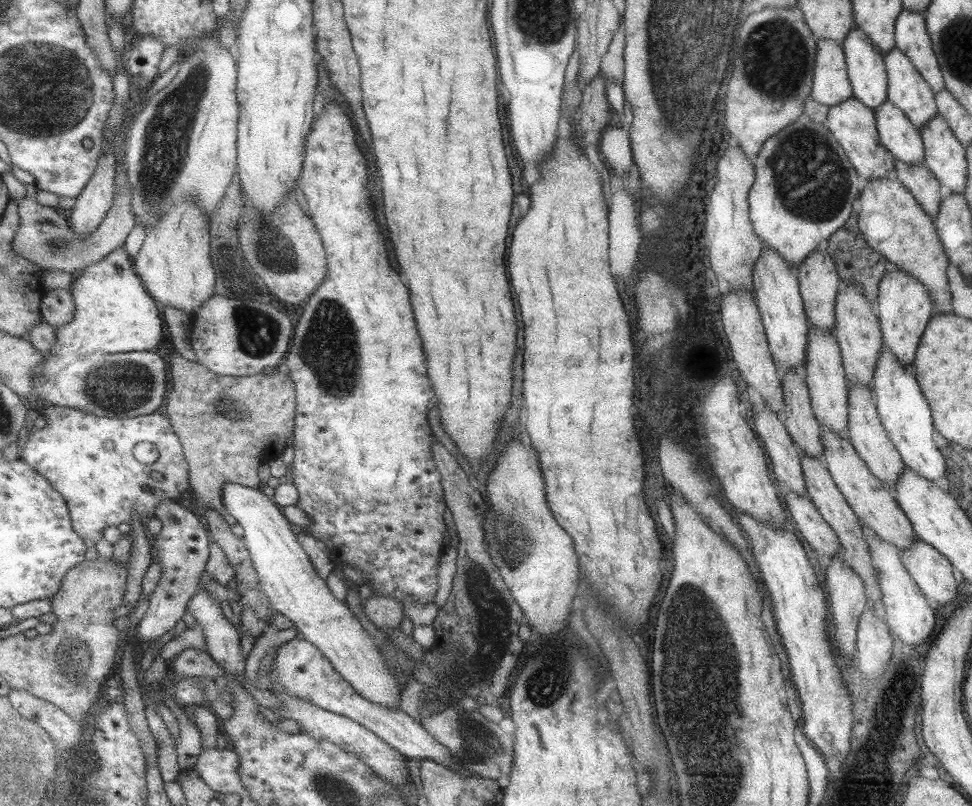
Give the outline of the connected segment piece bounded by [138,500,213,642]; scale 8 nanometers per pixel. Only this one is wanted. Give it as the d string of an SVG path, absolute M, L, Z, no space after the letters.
M165 500L158 505L158 517L163 523L162 535L157 536L159 560L164 566L164 575L160 587L150 600L150 608L138 627L138 636L142 640L158 641L170 631L188 612L190 602L201 590L204 574L212 556L212 535L210 526L196 514L193 505L188 506L183 500Z

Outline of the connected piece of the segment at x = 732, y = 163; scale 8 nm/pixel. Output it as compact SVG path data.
M738 144L734 149L728 148L718 161L718 181L710 196L706 221L706 242L708 244L710 266L715 274L728 282L729 288L742 290L754 296L752 270L759 260L763 243L754 232L749 212L749 192L756 178L752 160L744 154Z

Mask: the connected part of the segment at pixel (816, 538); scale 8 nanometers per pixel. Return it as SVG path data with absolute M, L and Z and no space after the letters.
M784 491L788 512L798 526L798 532L815 550L819 560L828 562L830 558L839 556L842 544L838 535L828 527L809 496L797 496L794 492Z

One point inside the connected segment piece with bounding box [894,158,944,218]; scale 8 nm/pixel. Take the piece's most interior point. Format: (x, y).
(921, 183)

